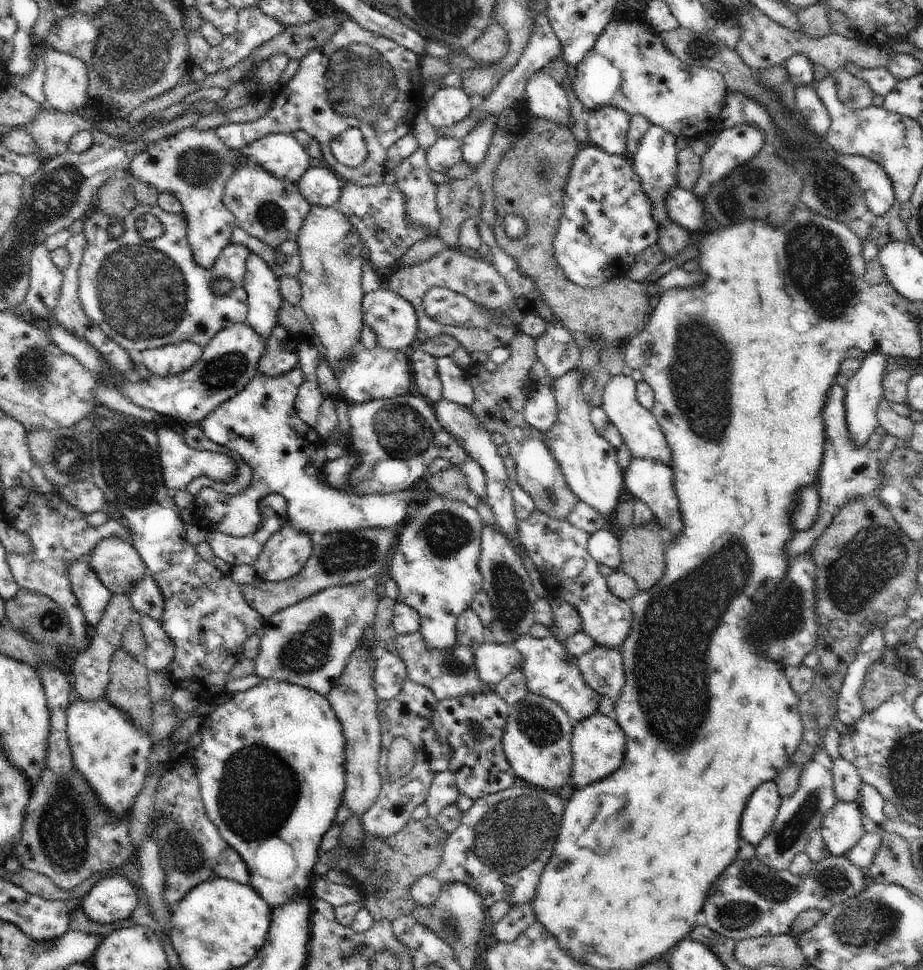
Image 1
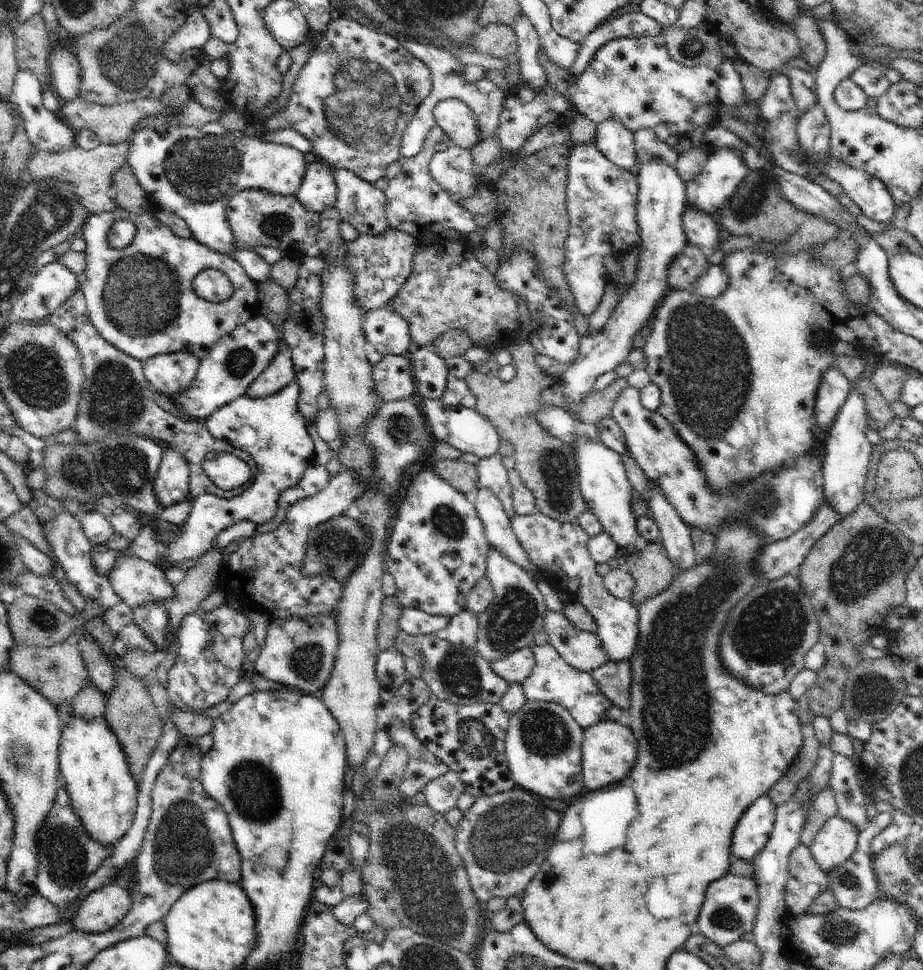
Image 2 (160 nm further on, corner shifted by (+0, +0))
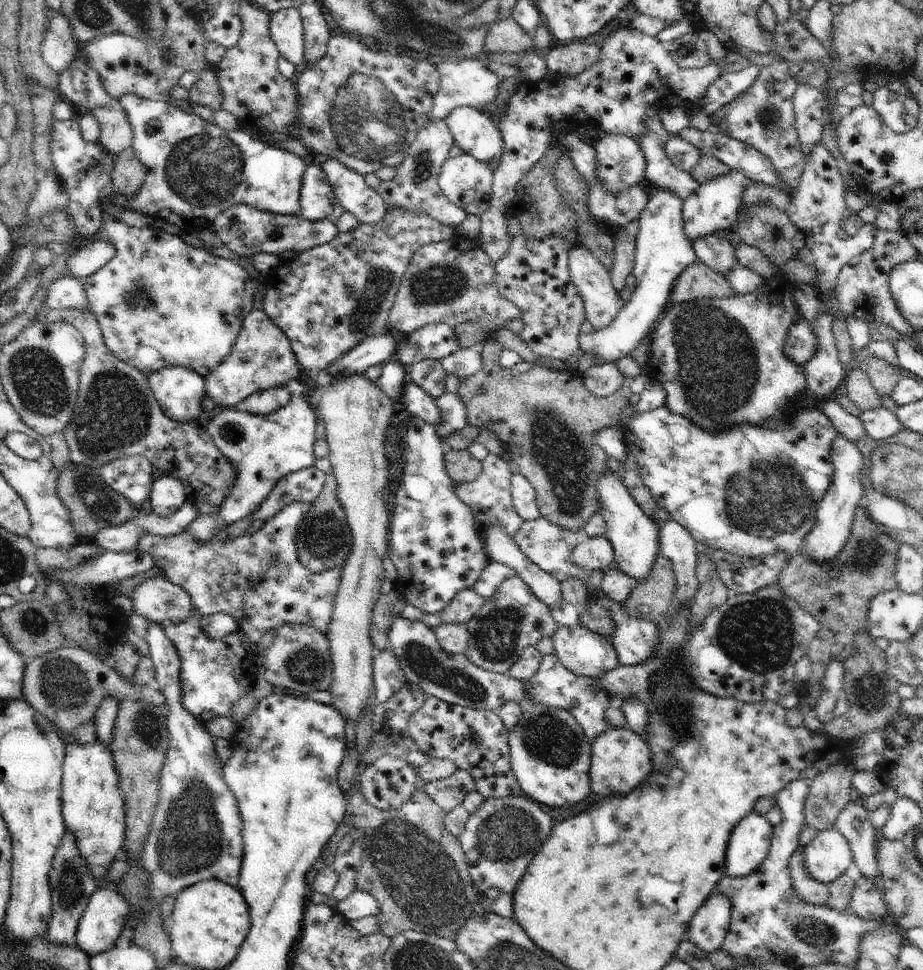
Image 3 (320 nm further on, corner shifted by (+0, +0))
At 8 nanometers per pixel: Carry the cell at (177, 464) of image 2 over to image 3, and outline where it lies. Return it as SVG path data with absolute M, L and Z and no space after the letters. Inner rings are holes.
M157 474L150 486L149 499L152 512L160 518L165 518L181 510L188 497L180 480L170 474Z

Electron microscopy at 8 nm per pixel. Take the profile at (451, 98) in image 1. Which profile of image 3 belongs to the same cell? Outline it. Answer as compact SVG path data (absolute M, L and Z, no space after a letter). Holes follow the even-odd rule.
M464 106L454 108L444 118L444 124L448 126L455 145L465 154L486 163L492 158L502 157L502 134L481 111Z

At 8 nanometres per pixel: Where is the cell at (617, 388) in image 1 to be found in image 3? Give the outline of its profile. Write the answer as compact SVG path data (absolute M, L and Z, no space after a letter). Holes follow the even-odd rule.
M637 394L630 396L631 418L623 427L630 430L634 441L629 450L640 466L642 482L658 506L686 528L697 544L751 558L775 554L776 550L784 550L792 557L800 554L802 542L816 523L820 500L834 476L830 450L839 433L819 409L795 408L788 420L768 418L768 422L760 426L740 424L738 428L708 432L692 424L686 416L672 414L666 405L639 412L635 408L638 400Z

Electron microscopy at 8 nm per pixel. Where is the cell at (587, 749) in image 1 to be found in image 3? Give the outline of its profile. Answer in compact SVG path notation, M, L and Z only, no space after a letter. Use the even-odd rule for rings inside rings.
M611 728L598 734L590 743L591 760L590 788L592 793L600 798L606 796L626 796L636 790L652 772L652 754L648 744L636 732L625 728Z

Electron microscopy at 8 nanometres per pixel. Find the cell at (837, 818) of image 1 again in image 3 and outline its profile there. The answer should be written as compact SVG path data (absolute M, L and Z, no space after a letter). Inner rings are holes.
M836 828L819 832L804 847L804 868L808 870L808 876L826 885L842 876L852 861L852 848Z

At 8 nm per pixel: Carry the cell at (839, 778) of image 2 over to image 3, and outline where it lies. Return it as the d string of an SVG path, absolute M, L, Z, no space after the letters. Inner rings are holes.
M851 801L838 816L833 828L836 828L852 848L854 864L860 870L863 878L879 885L878 864L876 864L876 845L879 839L878 831L871 822L872 812L864 805Z

